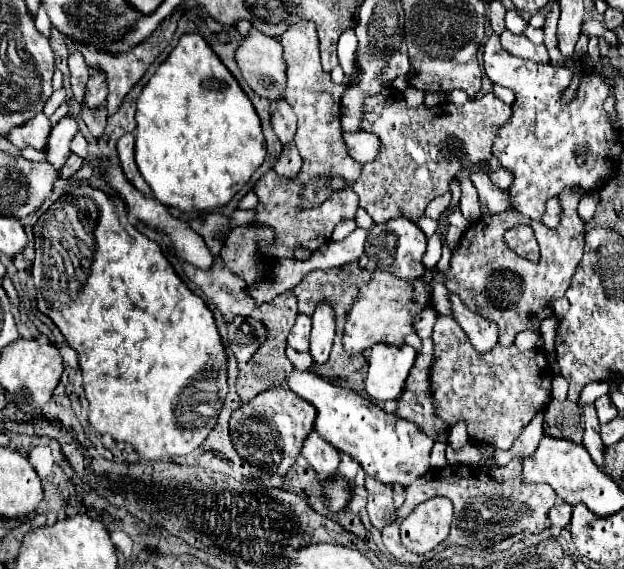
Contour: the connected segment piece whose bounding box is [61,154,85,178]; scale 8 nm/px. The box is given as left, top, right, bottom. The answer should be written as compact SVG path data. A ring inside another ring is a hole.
M71 154L71 156L69 156L69 160L65 162L65 166L61 168L61 174L63 174L63 178L71 178L71 176L73 176L73 174L75 174L75 172L77 172L81 166L83 166L83 162L85 162L85 160L83 160L81 156L77 156L77 154Z

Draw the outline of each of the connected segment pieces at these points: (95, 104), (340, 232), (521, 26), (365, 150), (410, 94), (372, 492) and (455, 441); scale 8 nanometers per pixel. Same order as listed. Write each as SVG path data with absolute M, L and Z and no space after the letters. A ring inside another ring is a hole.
M99 70L97 74L93 74L87 82L87 94L85 94L85 102L89 108L99 108L107 102L107 76L103 70Z
M341 220L337 226L335 226L335 232L333 232L333 238L331 240L343 240L343 238L347 238L353 230L357 228L357 224L355 224L355 220Z
M515 6L507 8L507 14L505 14L505 22L507 22L507 28L515 34L523 34L527 30L527 20L521 16L521 12L517 12Z
M357 132L357 134L347 134L343 136L345 142L347 142L347 150L349 154L361 162L361 164L367 164L367 162L373 162L377 156L379 156L379 150L381 150L381 140L377 134L371 134L371 132Z
M409 86L403 96L405 96L405 102L407 102L409 106L419 106L419 104L423 104L423 100L425 100L425 92L421 92L421 90L413 88L413 86Z
M375 478L365 480L365 488L369 492L367 498L367 512L371 518L371 524L381 530L383 526L391 524L395 520L395 506L393 506L393 496L391 496L391 486L377 482Z
M457 422L457 424L451 428L451 434L449 434L449 444L451 444L455 450L459 450L459 448L463 448L467 442L469 442L467 426L465 426L465 422Z

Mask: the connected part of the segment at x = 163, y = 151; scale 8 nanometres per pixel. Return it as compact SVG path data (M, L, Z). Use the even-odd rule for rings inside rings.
M199 34L181 36L167 60L143 86L135 120L139 172L159 202L181 212L227 206L267 154L253 102Z

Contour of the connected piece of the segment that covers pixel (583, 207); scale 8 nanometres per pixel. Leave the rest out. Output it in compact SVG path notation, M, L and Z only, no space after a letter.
M583 194L581 196L577 212L579 212L579 216L581 216L583 222L589 222L593 218L593 212L595 212L597 204L599 204L599 194Z

